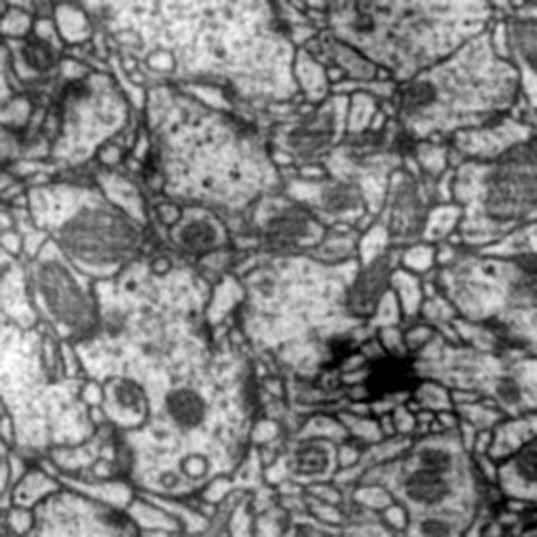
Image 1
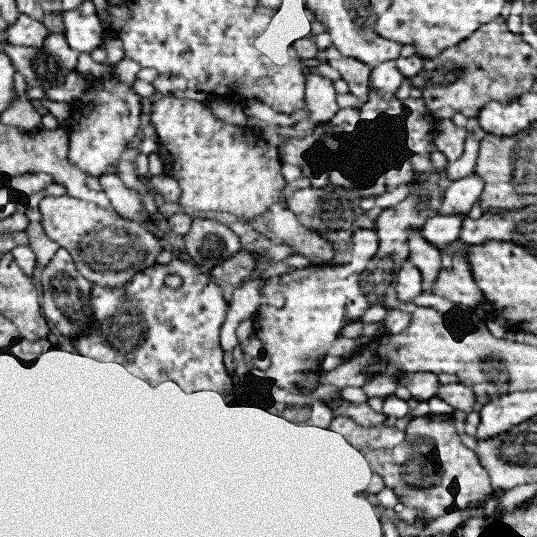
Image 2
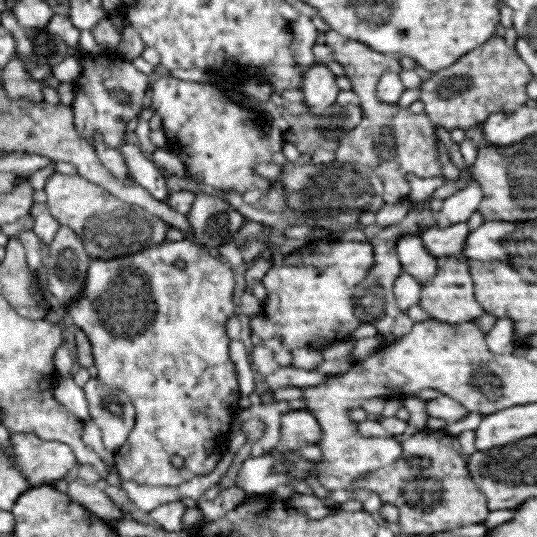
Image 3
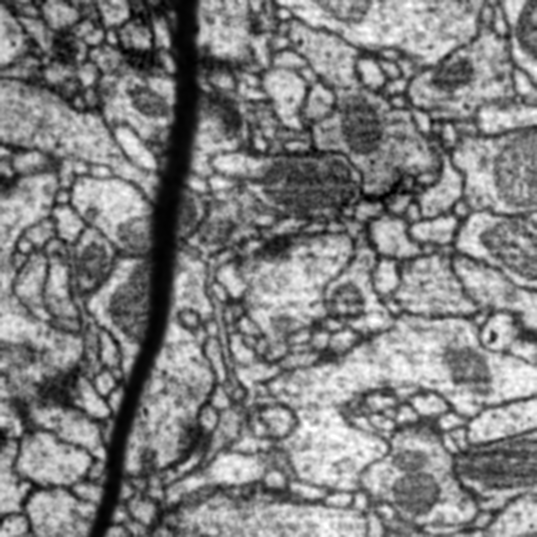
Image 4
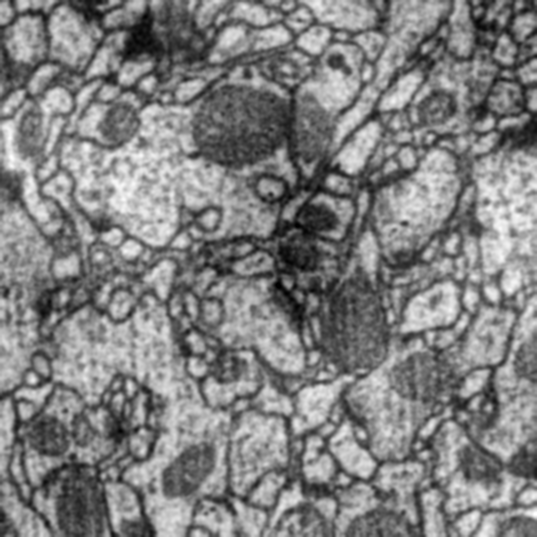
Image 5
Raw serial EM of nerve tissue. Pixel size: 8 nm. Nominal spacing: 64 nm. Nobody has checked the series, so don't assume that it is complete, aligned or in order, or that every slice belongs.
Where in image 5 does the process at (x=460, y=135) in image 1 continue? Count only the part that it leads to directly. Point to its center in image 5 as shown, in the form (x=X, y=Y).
(x=432, y=517)

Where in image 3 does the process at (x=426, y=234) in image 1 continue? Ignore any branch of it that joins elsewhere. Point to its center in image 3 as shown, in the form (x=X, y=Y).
(x=458, y=209)

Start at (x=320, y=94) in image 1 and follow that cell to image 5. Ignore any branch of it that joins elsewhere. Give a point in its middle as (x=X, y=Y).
(x=439, y=306)

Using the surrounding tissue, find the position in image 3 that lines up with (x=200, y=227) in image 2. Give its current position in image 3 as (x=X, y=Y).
(x=203, y=209)

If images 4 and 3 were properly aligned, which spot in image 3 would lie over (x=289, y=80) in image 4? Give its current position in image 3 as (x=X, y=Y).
(x=318, y=86)

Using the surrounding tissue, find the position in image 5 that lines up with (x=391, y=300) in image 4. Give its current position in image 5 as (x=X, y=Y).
(x=239, y=411)

